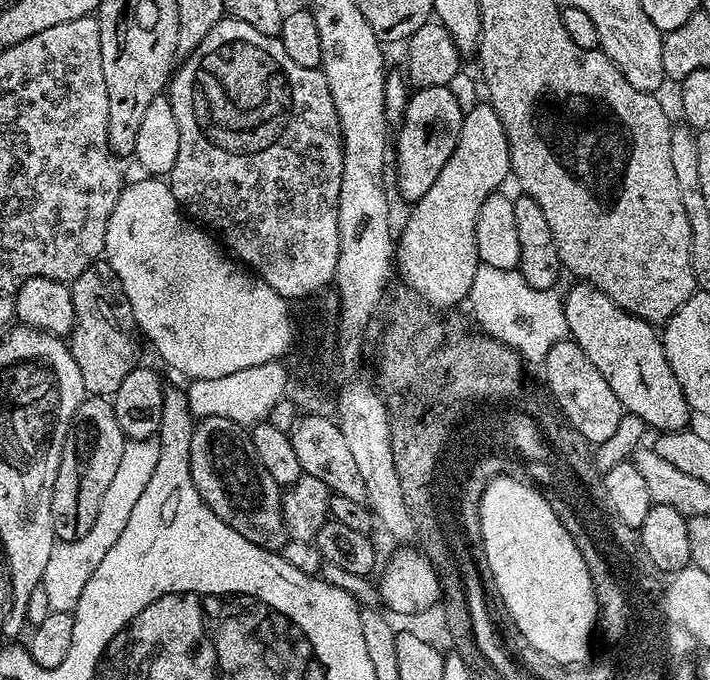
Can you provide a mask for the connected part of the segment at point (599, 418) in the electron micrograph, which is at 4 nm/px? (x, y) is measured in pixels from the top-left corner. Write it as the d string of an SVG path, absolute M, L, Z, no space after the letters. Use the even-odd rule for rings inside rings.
M571 338L554 342L554 346L550 346L550 354L546 354L542 371L544 371L544 380L548 383L548 392L552 395L551 403L558 409L560 416L569 427L593 446L602 445L610 438L614 438L614 430L618 430L618 422L622 422L622 418L626 415L624 407L618 402L618 394L610 390L610 382L606 382L602 374L598 374L598 366L594 366L594 362L586 358L582 346L578 346Z

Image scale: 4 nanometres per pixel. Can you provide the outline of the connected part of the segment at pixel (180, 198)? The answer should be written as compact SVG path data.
M221 18L214 30L210 30L210 34L206 34L200 45L190 55L183 57L182 63L175 69L170 80L170 99L180 135L178 159L174 161L174 170L170 174L170 187L181 209L193 221L215 233L222 241L223 247L239 263L267 282L279 296L296 300L300 293L310 292L312 288L317 288L317 285L327 280L328 276L331 276L332 265L337 264L338 260L338 196L342 190L344 140L340 136L338 114L334 110L330 86L323 71L320 68L298 66L298 62L294 62L294 58L286 54L286 46L282 46L279 38L261 34L247 22Z

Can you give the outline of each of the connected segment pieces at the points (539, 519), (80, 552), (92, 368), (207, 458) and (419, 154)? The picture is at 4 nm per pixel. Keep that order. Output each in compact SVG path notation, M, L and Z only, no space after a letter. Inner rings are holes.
M495 477L488 481L479 505L482 542L485 548L484 564L486 568L492 571L492 584L496 587L496 592L500 595L500 600L504 603L504 608L508 611L509 618L516 623L517 630L521 632L519 635L527 647L531 651L540 652L545 656L546 660L551 660L556 664L576 664L583 657L587 657L594 648L592 646L592 631L598 628L598 607L595 588L592 585L590 570L587 568L587 564L579 552L574 538L570 536L562 522L556 516L552 516L552 512L548 512L548 508L544 508L544 500L540 500L540 496L536 496L536 494L537 491L530 492L528 488L523 488L520 484L512 484L512 480L502 480L499 477Z
M155 439L128 440L122 450L122 458L118 461L118 471L110 481L106 494L102 494L102 506L98 506L98 518L94 518L94 526L90 526L82 538L61 540L54 546L54 550L50 550L43 586L53 612L75 613L78 598L82 598L82 590L86 590L86 582L90 582L90 574L98 570L98 562L106 558L110 546L114 546L122 530L126 530L126 522L130 522L134 505L138 503L138 498L142 498L142 490L146 490L146 482L150 482L154 466L158 466L159 453L160 445Z
M107 259L95 260L76 280L71 281L74 302L74 326L70 333L70 347L74 362L82 374L85 393L111 398L130 370L138 367L142 336L136 327L134 310L122 290L118 274L108 265Z
M218 416L197 419L190 438L190 474L204 504L210 506L210 510L214 510L214 514L218 514L218 518L222 518L235 532L242 534L242 538L270 552L280 552L283 549L290 536L284 527L284 515L280 505L282 485L270 478L254 450L251 435L241 425L230 418Z
M430 86L417 87L409 95L404 118L399 125L400 141L394 144L395 187L400 188L400 196L407 202L415 202L434 186L434 178L438 178L442 166L446 166L446 158L454 154L454 146L458 142L458 134L462 130L465 109L460 108L457 98L449 87Z

